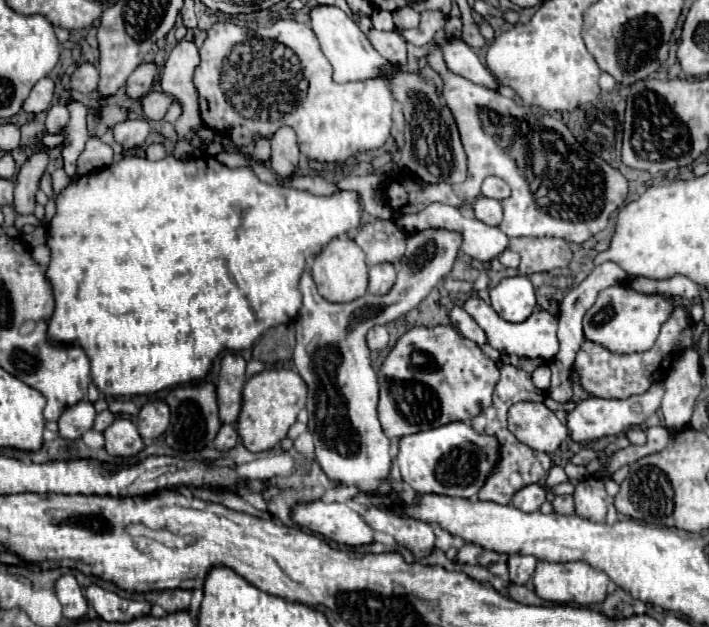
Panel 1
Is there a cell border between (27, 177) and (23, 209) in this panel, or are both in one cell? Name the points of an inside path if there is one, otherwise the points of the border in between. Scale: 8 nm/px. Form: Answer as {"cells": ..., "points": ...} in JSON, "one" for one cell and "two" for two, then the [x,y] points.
{"cells":"one","points":[[23,193]]}

